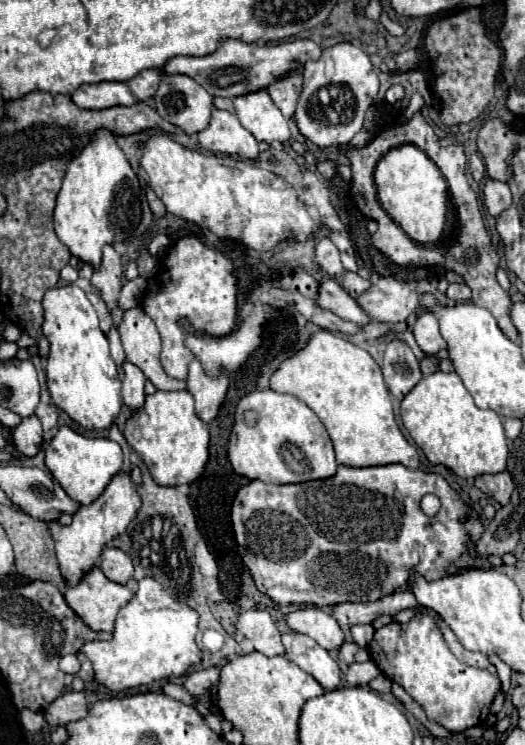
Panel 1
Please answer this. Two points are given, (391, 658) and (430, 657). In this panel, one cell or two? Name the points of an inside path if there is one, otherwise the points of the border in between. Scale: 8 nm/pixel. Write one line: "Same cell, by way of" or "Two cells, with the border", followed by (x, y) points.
Same cell, by way of (410, 670)

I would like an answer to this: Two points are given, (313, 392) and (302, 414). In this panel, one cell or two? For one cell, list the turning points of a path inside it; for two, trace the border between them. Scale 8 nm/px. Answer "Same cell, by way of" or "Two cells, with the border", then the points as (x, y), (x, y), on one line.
Two cells, with the border (270, 389), (281, 394), (296, 396), (317, 414), (319, 420), (325, 425), (329, 438), (331, 438), (338, 465)

